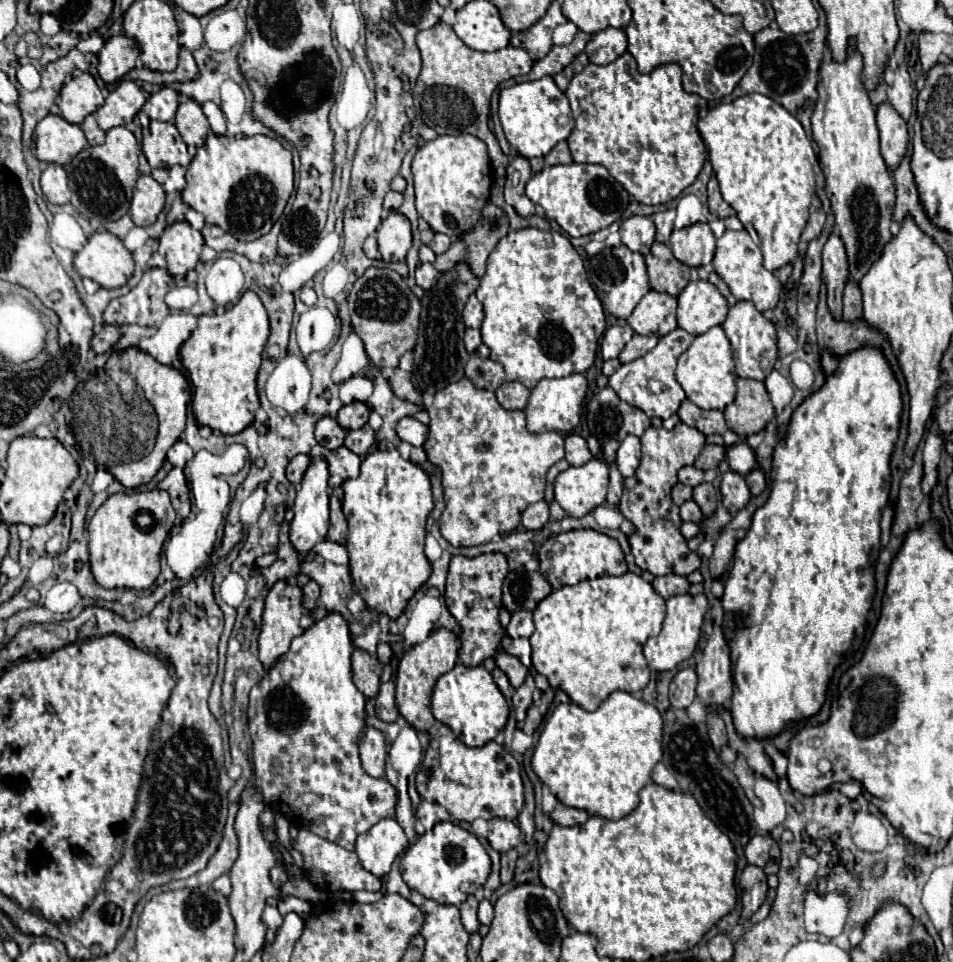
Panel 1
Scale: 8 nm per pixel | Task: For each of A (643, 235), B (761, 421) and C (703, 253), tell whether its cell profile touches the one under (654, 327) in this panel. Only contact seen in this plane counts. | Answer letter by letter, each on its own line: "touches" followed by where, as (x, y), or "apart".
A: apart
B: apart
C: apart

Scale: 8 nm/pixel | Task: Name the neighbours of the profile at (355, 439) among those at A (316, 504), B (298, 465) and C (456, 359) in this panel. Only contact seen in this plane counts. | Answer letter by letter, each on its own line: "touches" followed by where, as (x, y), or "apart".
A: apart
B: apart
C: apart

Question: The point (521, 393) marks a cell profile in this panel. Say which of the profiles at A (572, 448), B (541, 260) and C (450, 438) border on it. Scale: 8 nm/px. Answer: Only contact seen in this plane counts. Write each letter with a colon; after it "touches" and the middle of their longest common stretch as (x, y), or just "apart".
A: apart
B: touches (520, 383)
C: touches (504, 407)

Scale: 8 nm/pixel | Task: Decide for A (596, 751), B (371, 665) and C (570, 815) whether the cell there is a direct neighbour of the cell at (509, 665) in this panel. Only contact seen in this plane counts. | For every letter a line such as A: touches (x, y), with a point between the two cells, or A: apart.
A: apart
B: apart
C: apart

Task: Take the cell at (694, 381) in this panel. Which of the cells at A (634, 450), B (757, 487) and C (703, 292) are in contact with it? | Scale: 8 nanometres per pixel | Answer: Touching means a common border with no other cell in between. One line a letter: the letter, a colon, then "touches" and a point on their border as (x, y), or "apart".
A: apart
B: apart
C: touches (708, 330)

